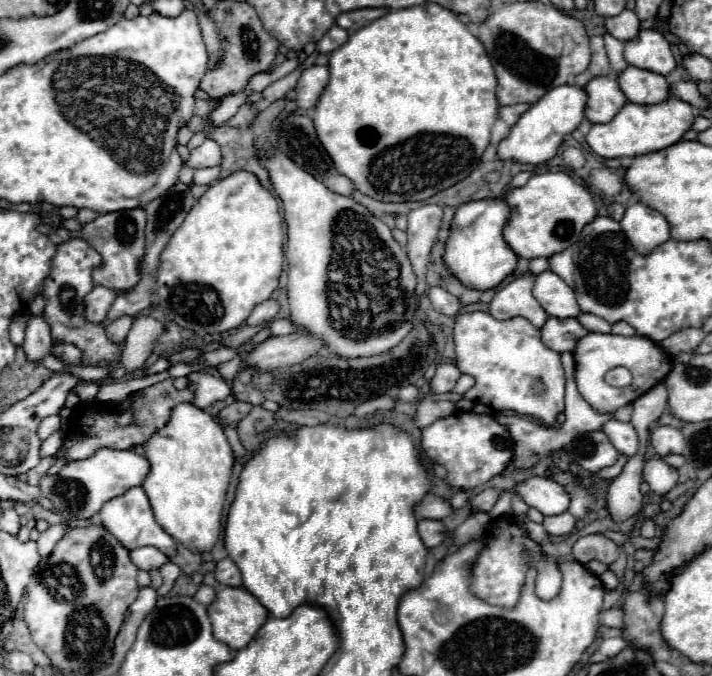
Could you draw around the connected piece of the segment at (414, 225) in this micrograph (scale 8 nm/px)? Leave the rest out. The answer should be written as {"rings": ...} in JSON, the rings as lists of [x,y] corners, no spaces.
{"rings":[[[423,205],[409,215],[409,227],[407,227],[407,253],[411,259],[411,265],[417,273],[417,295],[425,291],[425,271],[427,271],[427,259],[429,251],[433,247],[433,241],[437,239],[443,209],[439,205]]]}

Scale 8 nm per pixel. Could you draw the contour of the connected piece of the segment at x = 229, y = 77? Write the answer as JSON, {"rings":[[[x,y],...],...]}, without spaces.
{"rings":[[[217,1],[207,11],[207,15],[217,25],[223,53],[221,53],[221,61],[203,75],[199,87],[213,99],[223,99],[227,95],[241,93],[255,75],[269,71],[269,67],[275,63],[279,43],[273,37],[269,37],[269,33],[265,33],[255,9],[249,3]]]}

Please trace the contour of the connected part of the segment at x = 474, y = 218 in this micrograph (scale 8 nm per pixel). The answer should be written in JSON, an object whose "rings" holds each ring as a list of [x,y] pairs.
{"rings":[[[481,199],[469,201],[455,211],[451,221],[449,239],[445,243],[443,263],[465,287],[469,289],[493,289],[517,265],[517,255],[503,241],[503,227],[509,221],[509,207],[503,199]]]}

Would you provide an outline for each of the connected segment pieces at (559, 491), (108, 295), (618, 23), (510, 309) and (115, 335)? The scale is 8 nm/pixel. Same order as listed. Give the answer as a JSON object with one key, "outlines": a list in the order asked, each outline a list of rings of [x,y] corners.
{"outlines":[[[[531,477],[517,485],[517,493],[529,507],[539,509],[543,515],[559,515],[569,509],[571,497],[563,485],[547,477]]],[[[95,287],[87,297],[85,297],[85,311],[83,317],[89,323],[103,323],[105,321],[105,313],[109,311],[109,305],[113,303],[117,293],[113,293],[113,289],[105,289],[105,287]]],[[[623,9],[617,17],[607,17],[605,19],[605,27],[607,31],[615,37],[615,39],[621,39],[621,41],[629,41],[633,39],[637,33],[639,33],[639,17],[635,11],[629,11],[629,9]]],[[[521,275],[515,281],[501,287],[493,301],[489,303],[489,313],[495,319],[511,319],[511,317],[525,317],[531,325],[543,327],[547,321],[547,313],[541,309],[537,299],[531,295],[533,275]]],[[[121,317],[121,319],[113,321],[113,323],[109,323],[105,327],[105,333],[107,333],[107,337],[113,343],[123,343],[125,337],[127,337],[127,333],[129,333],[129,329],[131,329],[131,325],[133,325],[133,319],[131,317]]]]}

